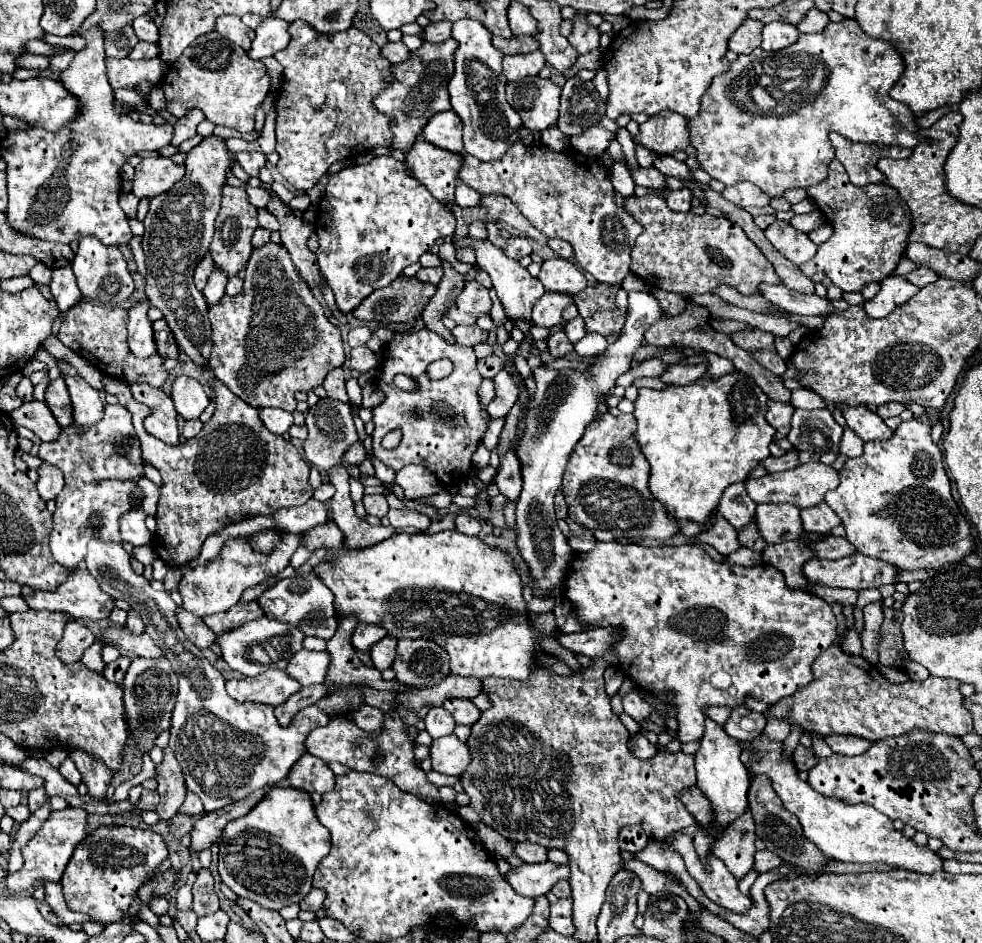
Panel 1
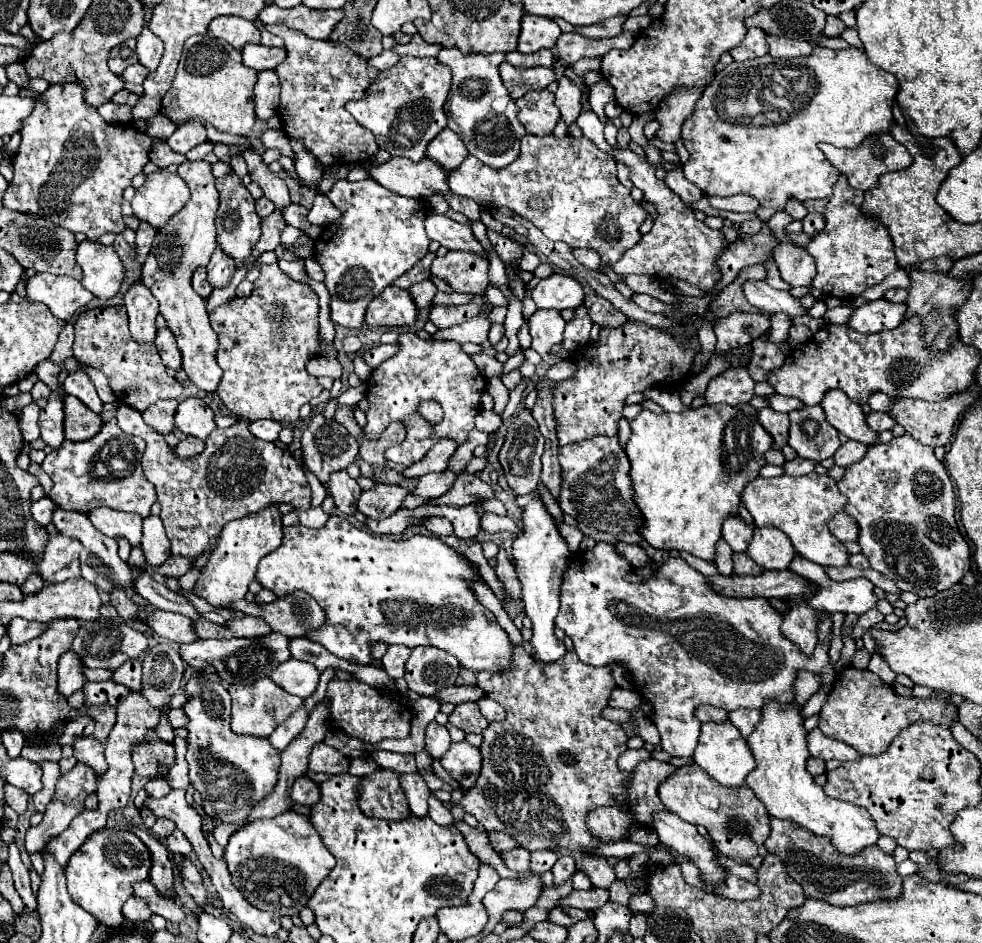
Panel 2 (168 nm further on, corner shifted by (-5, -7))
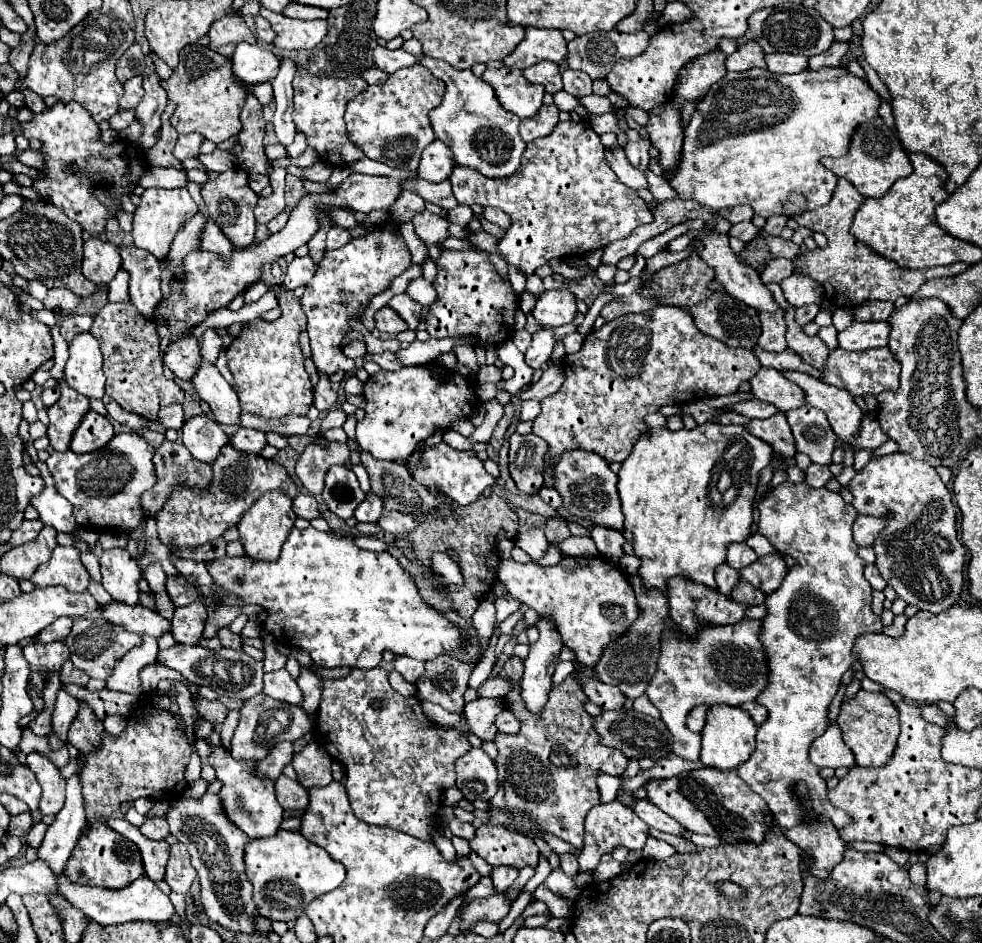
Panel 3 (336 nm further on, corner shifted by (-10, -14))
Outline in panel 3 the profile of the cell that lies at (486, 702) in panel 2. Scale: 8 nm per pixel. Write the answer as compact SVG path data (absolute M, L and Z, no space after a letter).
M501 711L501 715L497 715L497 719L495 719L495 725L497 725L497 729L499 731L503 731L503 733L519 733L519 719L511 713L511 711Z

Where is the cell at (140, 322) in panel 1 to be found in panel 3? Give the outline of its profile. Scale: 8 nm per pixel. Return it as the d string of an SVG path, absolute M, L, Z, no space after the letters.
M121 245L121 269L129 273L129 303L145 317L153 319L153 311L161 301L161 271L159 261L135 245Z

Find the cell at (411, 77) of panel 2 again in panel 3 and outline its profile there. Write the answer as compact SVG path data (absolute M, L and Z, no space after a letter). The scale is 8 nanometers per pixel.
M405 67L389 75L383 85L367 87L353 101L347 103L345 123L349 141L355 143L365 157L381 161L389 167L415 171L421 159L421 151L435 141L429 127L429 111L443 99L445 83L425 67Z

